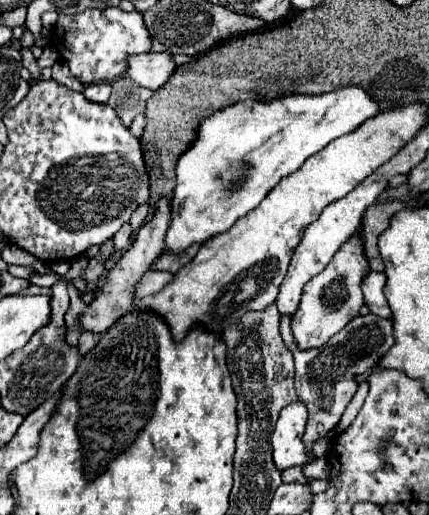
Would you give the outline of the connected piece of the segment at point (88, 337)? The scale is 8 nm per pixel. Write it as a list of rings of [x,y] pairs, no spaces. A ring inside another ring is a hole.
[[[81,333],[81,337],[79,337],[79,353],[81,353],[81,357],[85,355],[85,351],[89,351],[97,343],[97,339],[99,339],[99,335]]]

